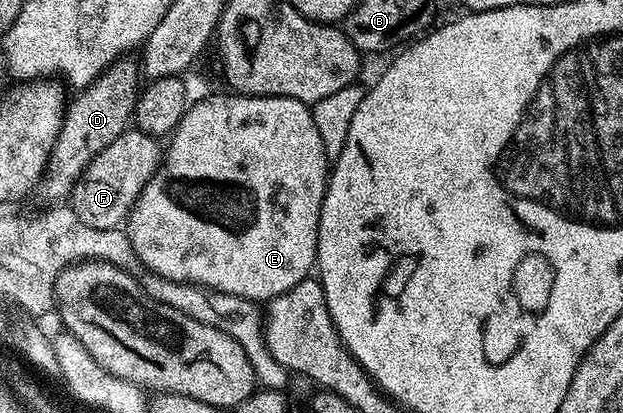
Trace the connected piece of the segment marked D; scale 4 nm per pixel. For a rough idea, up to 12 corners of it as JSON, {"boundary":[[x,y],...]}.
{"boundary":[[123,57],[67,106],[36,195],[65,204],[131,126],[140,63]]}

